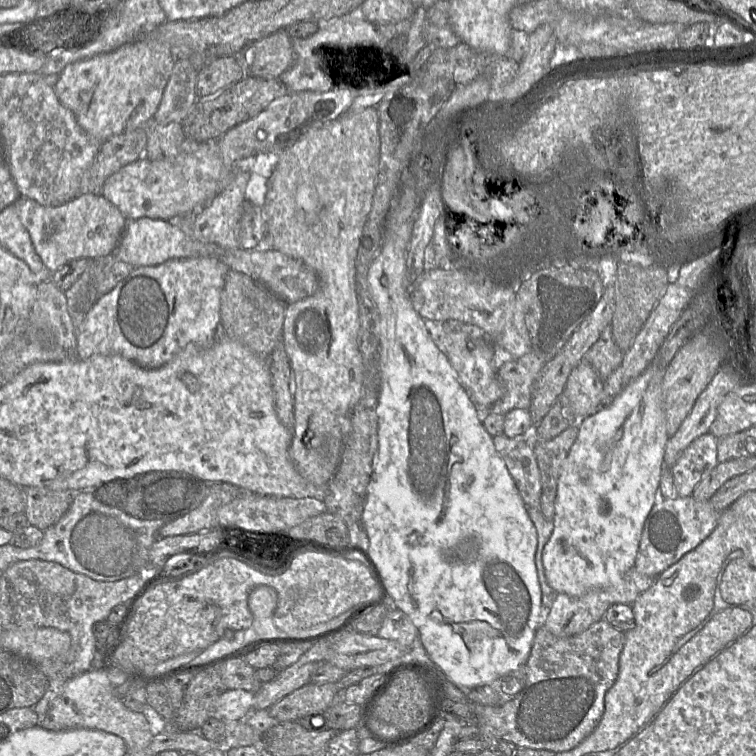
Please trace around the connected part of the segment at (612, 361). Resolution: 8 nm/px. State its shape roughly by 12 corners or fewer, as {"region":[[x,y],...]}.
{"region":[[611,325],[585,354],[604,381],[621,363]]}

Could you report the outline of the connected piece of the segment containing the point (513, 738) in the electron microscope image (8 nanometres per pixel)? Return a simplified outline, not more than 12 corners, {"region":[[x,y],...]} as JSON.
{"region":[[541,624],[521,692],[474,704],[518,748],[569,751],[598,725],[625,632]]}

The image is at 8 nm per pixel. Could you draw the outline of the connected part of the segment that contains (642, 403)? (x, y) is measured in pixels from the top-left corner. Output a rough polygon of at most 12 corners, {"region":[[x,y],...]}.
{"region":[[651,362],[577,423],[542,553],[579,597],[634,568],[669,439]]}

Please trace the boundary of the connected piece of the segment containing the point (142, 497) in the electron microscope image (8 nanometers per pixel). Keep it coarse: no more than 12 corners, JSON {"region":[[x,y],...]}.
{"region":[[186,472],[130,479],[120,508],[171,521],[198,507],[209,483]]}

